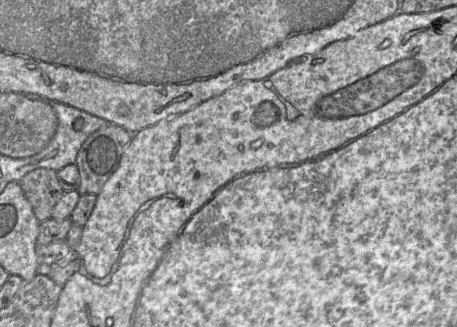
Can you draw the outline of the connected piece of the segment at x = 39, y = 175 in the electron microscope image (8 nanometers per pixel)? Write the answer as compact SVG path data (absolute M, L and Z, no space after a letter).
M47 168L35 169L27 173L19 184L36 218L40 222L51 218L54 206L64 192L56 171Z

